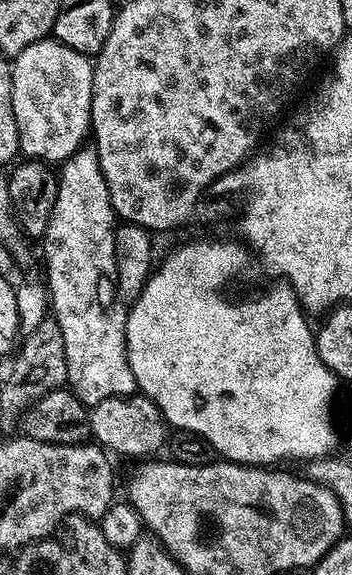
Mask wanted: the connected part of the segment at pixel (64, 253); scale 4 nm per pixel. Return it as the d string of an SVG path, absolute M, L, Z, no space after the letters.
M82 145L69 159L58 167L58 193L54 209L50 213L50 225L42 240L44 263L48 266L46 290L50 296L50 311L62 329L62 341L66 349L67 386L86 405L95 405L110 397L137 394L136 378L128 360L126 341L126 311L117 305L116 258L114 237L118 216L110 201L110 189L106 189L106 177L102 177L102 165L98 161L95 146Z

